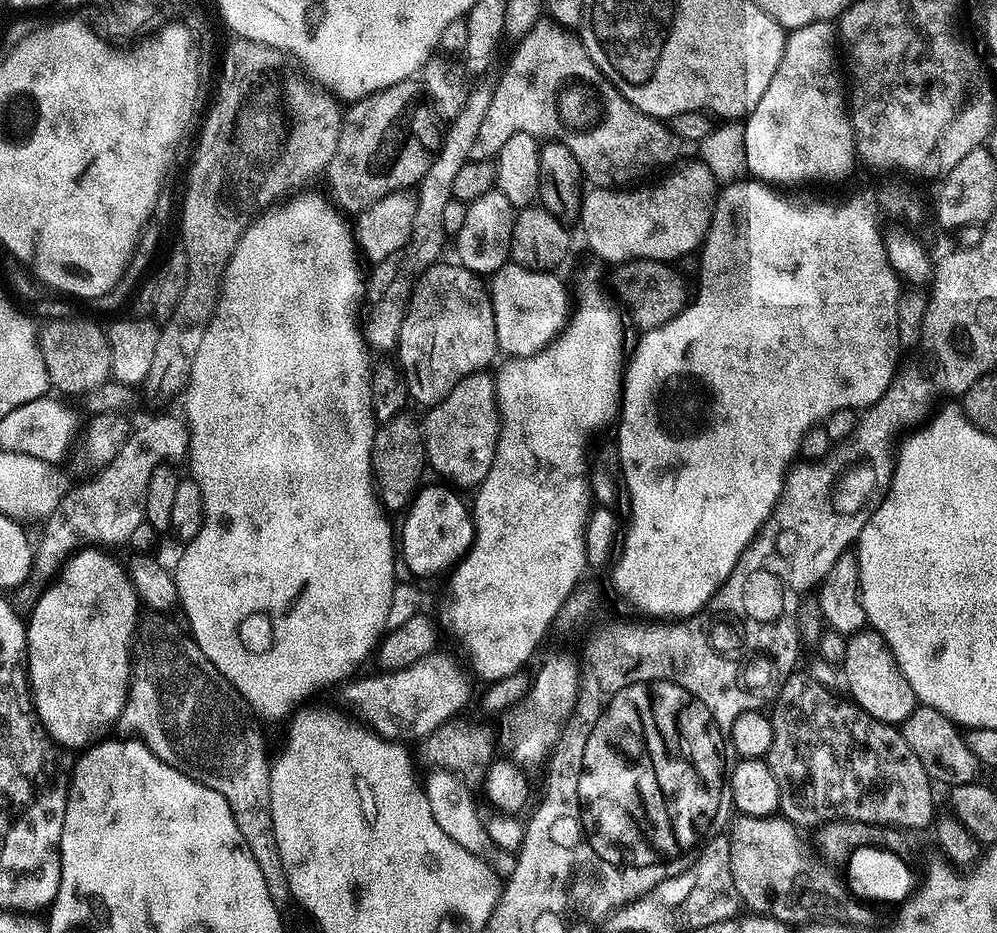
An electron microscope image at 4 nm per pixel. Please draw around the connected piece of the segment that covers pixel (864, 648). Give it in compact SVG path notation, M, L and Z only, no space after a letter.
M861 630L851 633L847 643L842 665L844 680L848 683L847 695L866 710L866 714L878 718L883 724L903 725L906 717L918 707L918 701L886 642L874 631Z

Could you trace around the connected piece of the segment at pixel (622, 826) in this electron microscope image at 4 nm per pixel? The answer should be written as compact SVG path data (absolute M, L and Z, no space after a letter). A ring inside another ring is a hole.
M646 688L636 692L628 704L626 710L630 710L630 718L626 718L626 726L618 728L618 738L612 740L610 738L610 746L608 750L604 748L604 752L612 752L622 768L624 768L624 776L626 776L626 806L624 806L624 820L620 822L620 818L616 816L616 806L612 804L608 798L604 798L604 794L608 796L608 790L604 790L602 782L590 782L588 776L588 752L600 752L600 750L582 750L582 758L580 758L580 766L578 766L578 774L576 774L576 806L578 806L578 824L580 824L580 848L586 848L586 834L592 836L592 848L606 860L612 862L614 866L622 868L622 870L644 870L644 868L664 868L664 877L674 878L678 874L685 872L688 867L686 862L682 860L680 854L672 852L672 850L694 850L694 846L680 842L670 834L670 822L664 814L662 800L660 794L656 790L656 784L652 780L652 770L648 768L648 762L642 762L642 746L640 746L640 724L642 724L642 716L644 714L636 714L638 704L648 698ZM628 800L636 800L638 808L642 810L628 810Z

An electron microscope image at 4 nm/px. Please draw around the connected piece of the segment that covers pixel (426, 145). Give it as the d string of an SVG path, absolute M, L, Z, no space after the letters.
M416 78L403 80L381 92L375 92L373 96L355 101L349 108L352 109L349 112L347 109L340 121L338 150L334 150L334 158L330 158L326 177L332 186L330 194L335 203L345 213L359 214L374 206L378 198L386 198L386 194L412 190L419 185L426 170L430 170L433 156L440 149L442 124L423 83Z

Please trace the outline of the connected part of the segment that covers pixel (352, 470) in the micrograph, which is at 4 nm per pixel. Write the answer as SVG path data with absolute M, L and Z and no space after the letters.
M297 191L283 202L261 212L242 234L224 268L216 313L206 326L206 334L202 334L202 346L198 346L188 386L182 393L182 416L188 426L186 461L192 467L191 479L201 488L203 520L197 536L183 545L184 553L174 567L176 589L180 595L178 604L181 609L184 607L190 635L202 654L214 662L226 682L238 690L240 697L261 721L287 721L301 705L308 702L303 700L310 699L315 692L331 684L343 685L357 675L356 664L362 663L368 655L371 657L385 635L390 598L398 583L398 540L388 521L389 513L380 503L372 469L378 421L372 409L374 360L368 357L370 345L362 327L366 272L360 269L362 256L358 251L353 225L344 221L345 213L338 210L327 195L324 197L320 192L306 191Z

